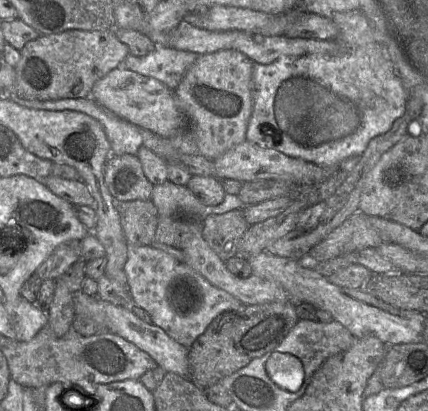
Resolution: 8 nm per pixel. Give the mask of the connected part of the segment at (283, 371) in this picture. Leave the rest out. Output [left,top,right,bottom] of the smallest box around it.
[265,351,303,391]

